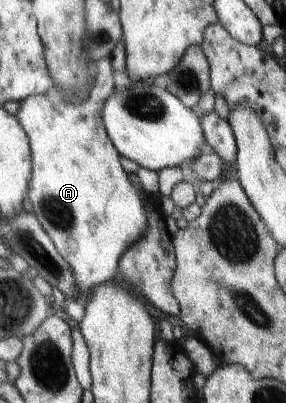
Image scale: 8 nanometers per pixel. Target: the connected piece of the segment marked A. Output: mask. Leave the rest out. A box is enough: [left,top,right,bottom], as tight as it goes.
[16,58,148,325]

